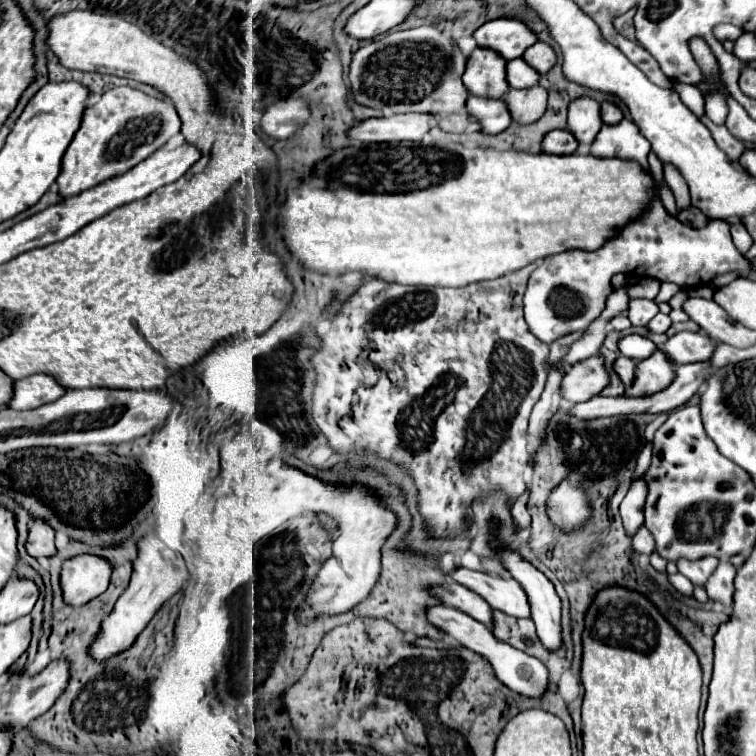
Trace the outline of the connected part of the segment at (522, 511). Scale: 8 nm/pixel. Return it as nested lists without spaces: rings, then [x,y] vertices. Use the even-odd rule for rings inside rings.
[[[528,491],[514,503],[512,507],[512,519],[514,519],[514,525],[516,525],[516,531],[522,531],[522,529],[528,529],[530,527],[530,515],[526,511],[526,501],[528,499]]]

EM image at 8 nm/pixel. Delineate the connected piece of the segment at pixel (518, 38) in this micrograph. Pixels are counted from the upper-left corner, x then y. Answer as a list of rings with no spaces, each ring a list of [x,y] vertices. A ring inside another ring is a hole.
[[[494,19],[484,23],[476,33],[480,47],[498,51],[504,59],[522,57],[522,53],[538,41],[538,35],[518,19]]]

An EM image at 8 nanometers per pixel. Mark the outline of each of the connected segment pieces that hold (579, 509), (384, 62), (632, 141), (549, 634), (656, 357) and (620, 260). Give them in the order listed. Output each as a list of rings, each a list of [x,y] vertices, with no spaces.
[[[562,479],[546,499],[546,515],[554,527],[566,533],[580,529],[592,517],[590,495],[582,487]]]
[[[416,27],[410,31],[394,31],[354,53],[350,65],[350,91],[356,103],[382,111],[386,117],[394,113],[460,113],[470,97],[462,83],[466,55],[438,27]]]
[[[622,119],[616,125],[602,125],[590,153],[594,157],[634,159],[648,169],[646,157],[650,153],[650,143],[640,135],[640,129],[630,119]]]
[[[498,547],[496,549],[502,565],[508,569],[508,573],[524,587],[524,591],[528,593],[528,599],[530,599],[530,607],[532,607],[532,621],[536,623],[536,633],[538,633],[538,639],[542,641],[542,645],[550,651],[556,651],[560,649],[560,643],[562,643],[562,625],[560,625],[560,619],[562,619],[562,603],[560,603],[560,597],[556,595],[554,591],[554,585],[548,581],[548,577],[538,571],[534,565],[530,565],[528,561],[524,561],[518,553],[514,551],[508,551],[504,547]]]
[[[656,349],[648,359],[636,363],[636,379],[632,387],[626,391],[630,397],[654,395],[666,389],[674,379],[672,361],[660,349]]]
[[[656,199],[640,219],[628,223],[598,251],[566,251],[546,257],[528,281],[524,295],[526,323],[538,339],[552,343],[562,335],[582,331],[604,311],[606,297],[612,293],[610,279],[616,273],[632,275],[638,267],[646,267],[648,277],[690,289],[698,283],[710,283],[716,275],[738,271],[740,263],[744,259],[732,245],[728,223],[714,219],[708,227],[696,231],[670,217],[662,201]]]

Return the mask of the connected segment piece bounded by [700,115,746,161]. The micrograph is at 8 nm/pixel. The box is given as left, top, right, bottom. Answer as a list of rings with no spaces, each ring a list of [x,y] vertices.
[[[702,115],[700,121],[710,129],[710,133],[712,133],[712,137],[714,137],[716,145],[728,155],[728,159],[732,159],[732,161],[740,159],[740,155],[744,153],[746,147],[726,129],[726,125],[714,125],[706,115]]]

